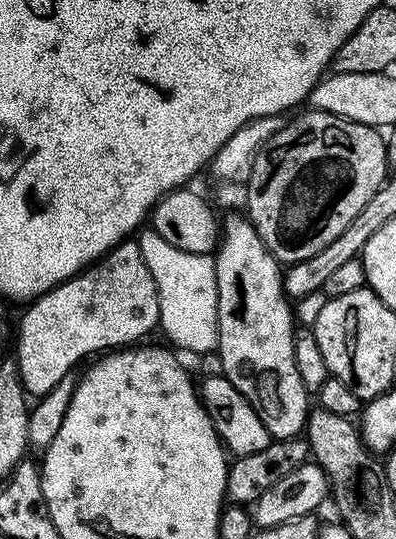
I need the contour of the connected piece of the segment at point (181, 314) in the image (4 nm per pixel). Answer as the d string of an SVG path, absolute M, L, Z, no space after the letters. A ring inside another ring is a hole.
M151 228L139 235L138 245L142 260L146 260L146 268L150 268L150 276L154 276L154 284L158 288L159 329L165 330L172 337L171 345L181 351L184 349L192 354L212 354L219 340L219 328L216 325L218 288L213 259L206 254L186 252L170 244L157 230Z

